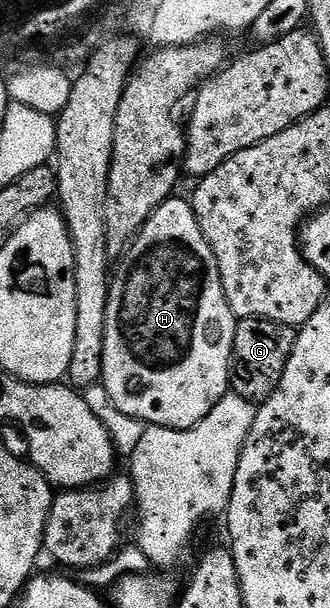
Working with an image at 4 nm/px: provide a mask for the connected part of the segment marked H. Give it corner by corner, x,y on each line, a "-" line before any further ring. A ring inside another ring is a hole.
170,197
151,213
112,272
101,383
123,414
142,419
145,425
182,431
199,425
230,390
229,362
239,320
227,305
215,253
199,229
192,202
177,198

